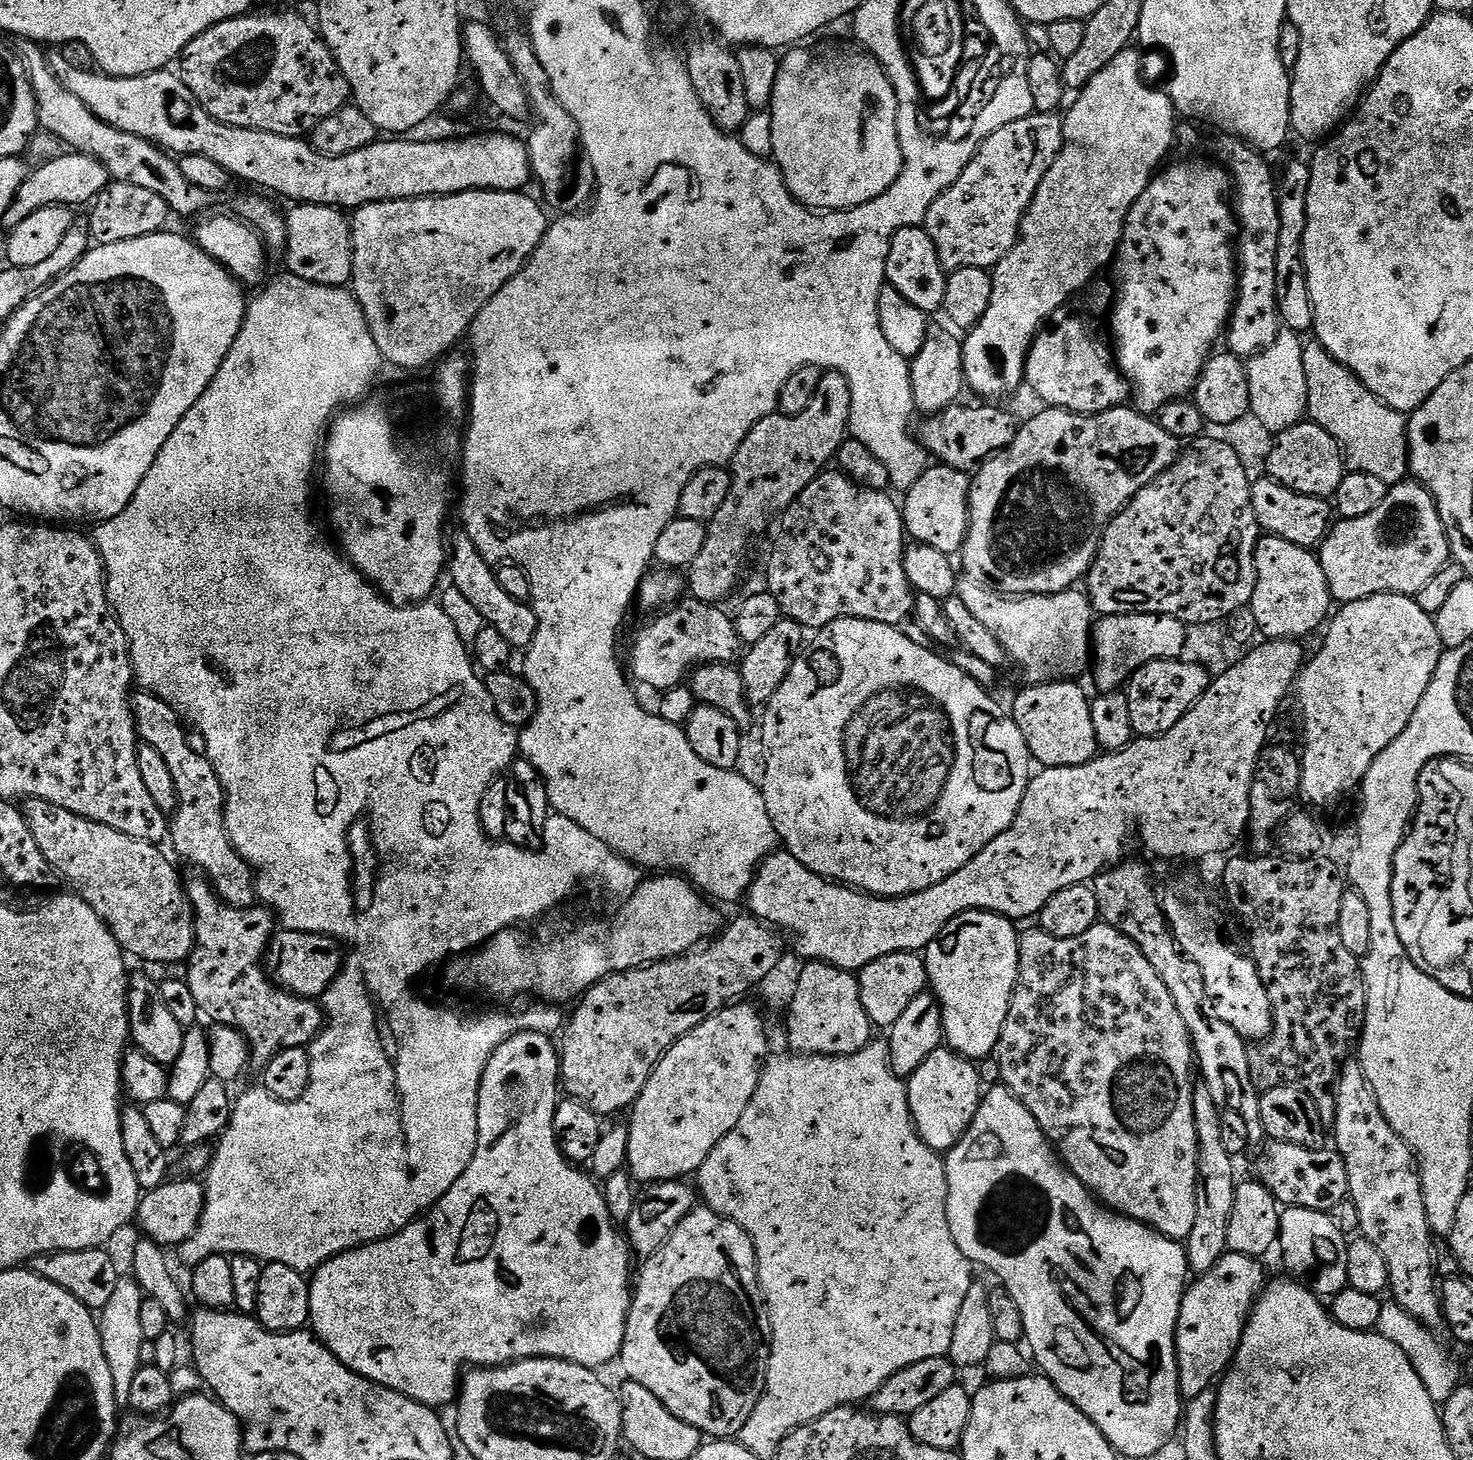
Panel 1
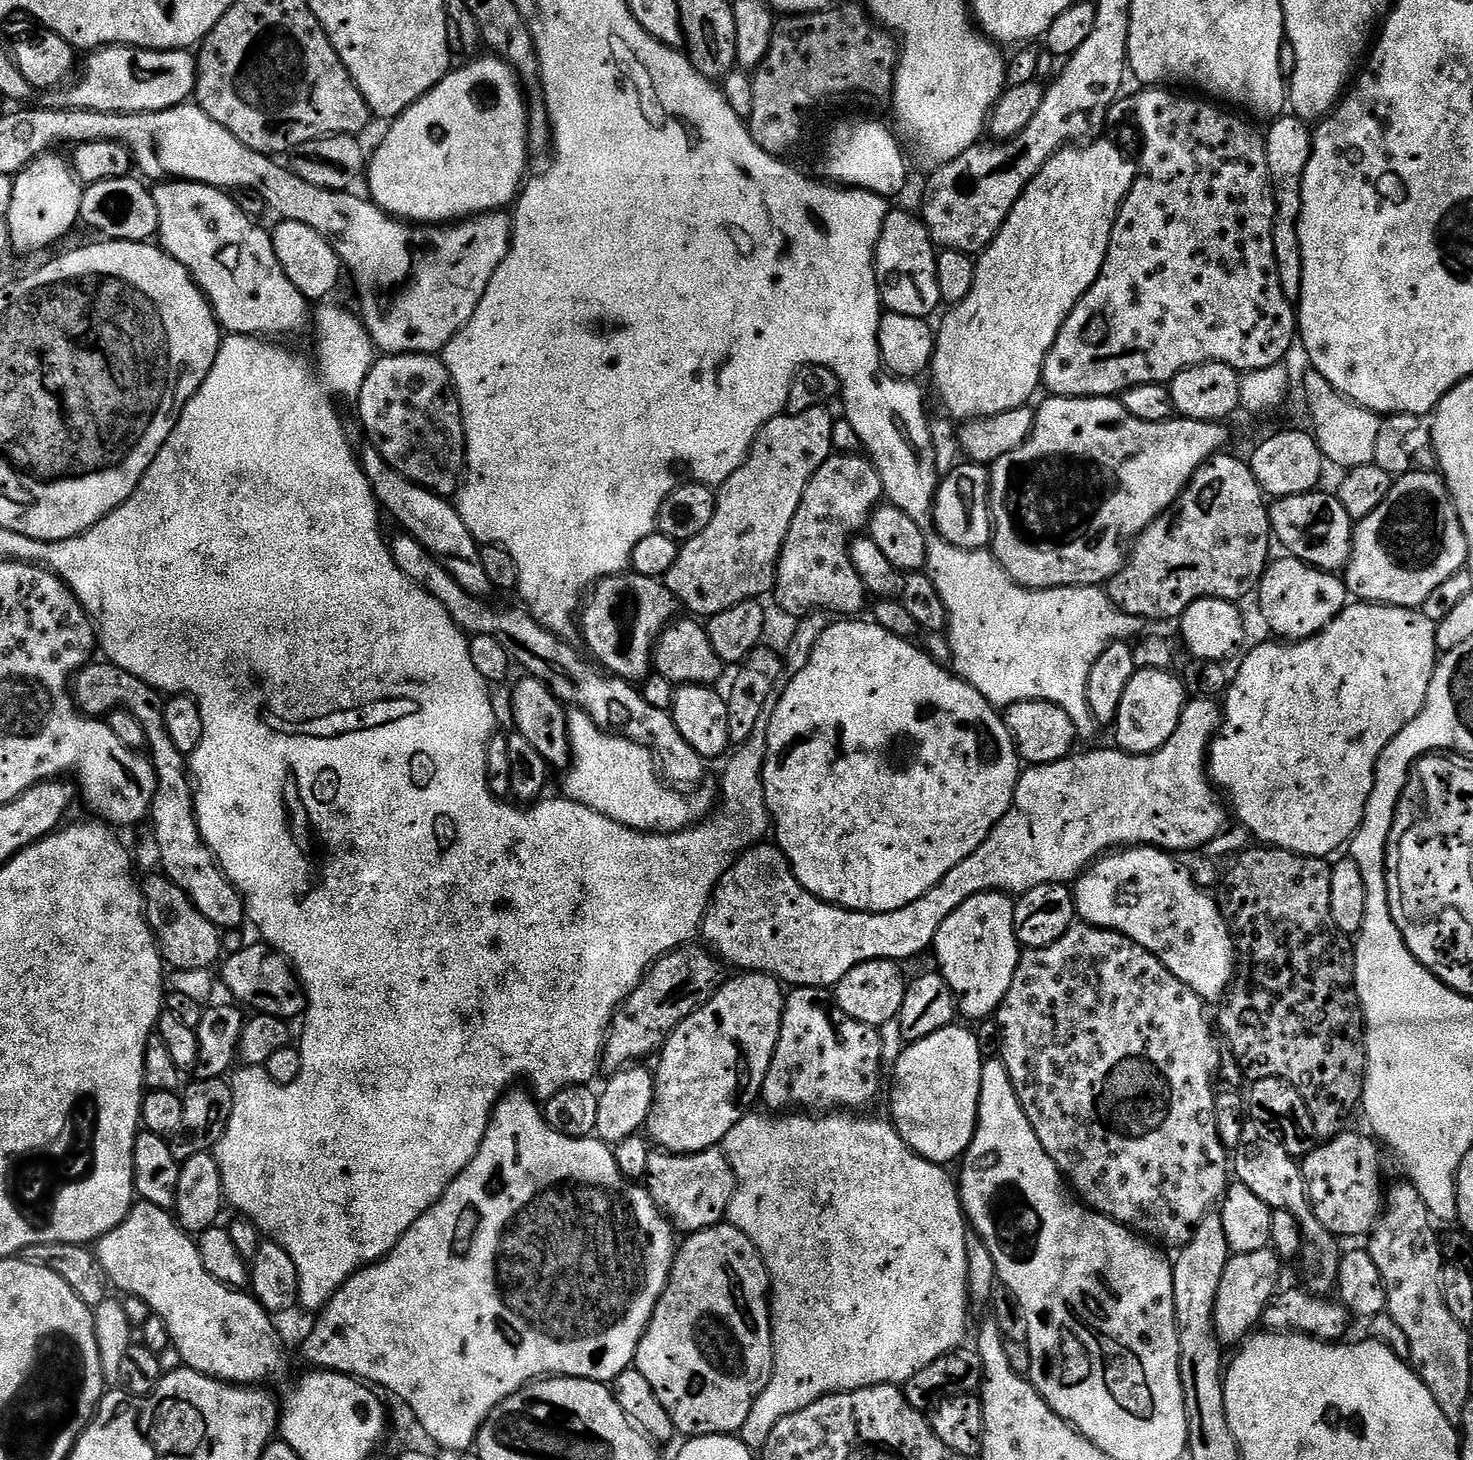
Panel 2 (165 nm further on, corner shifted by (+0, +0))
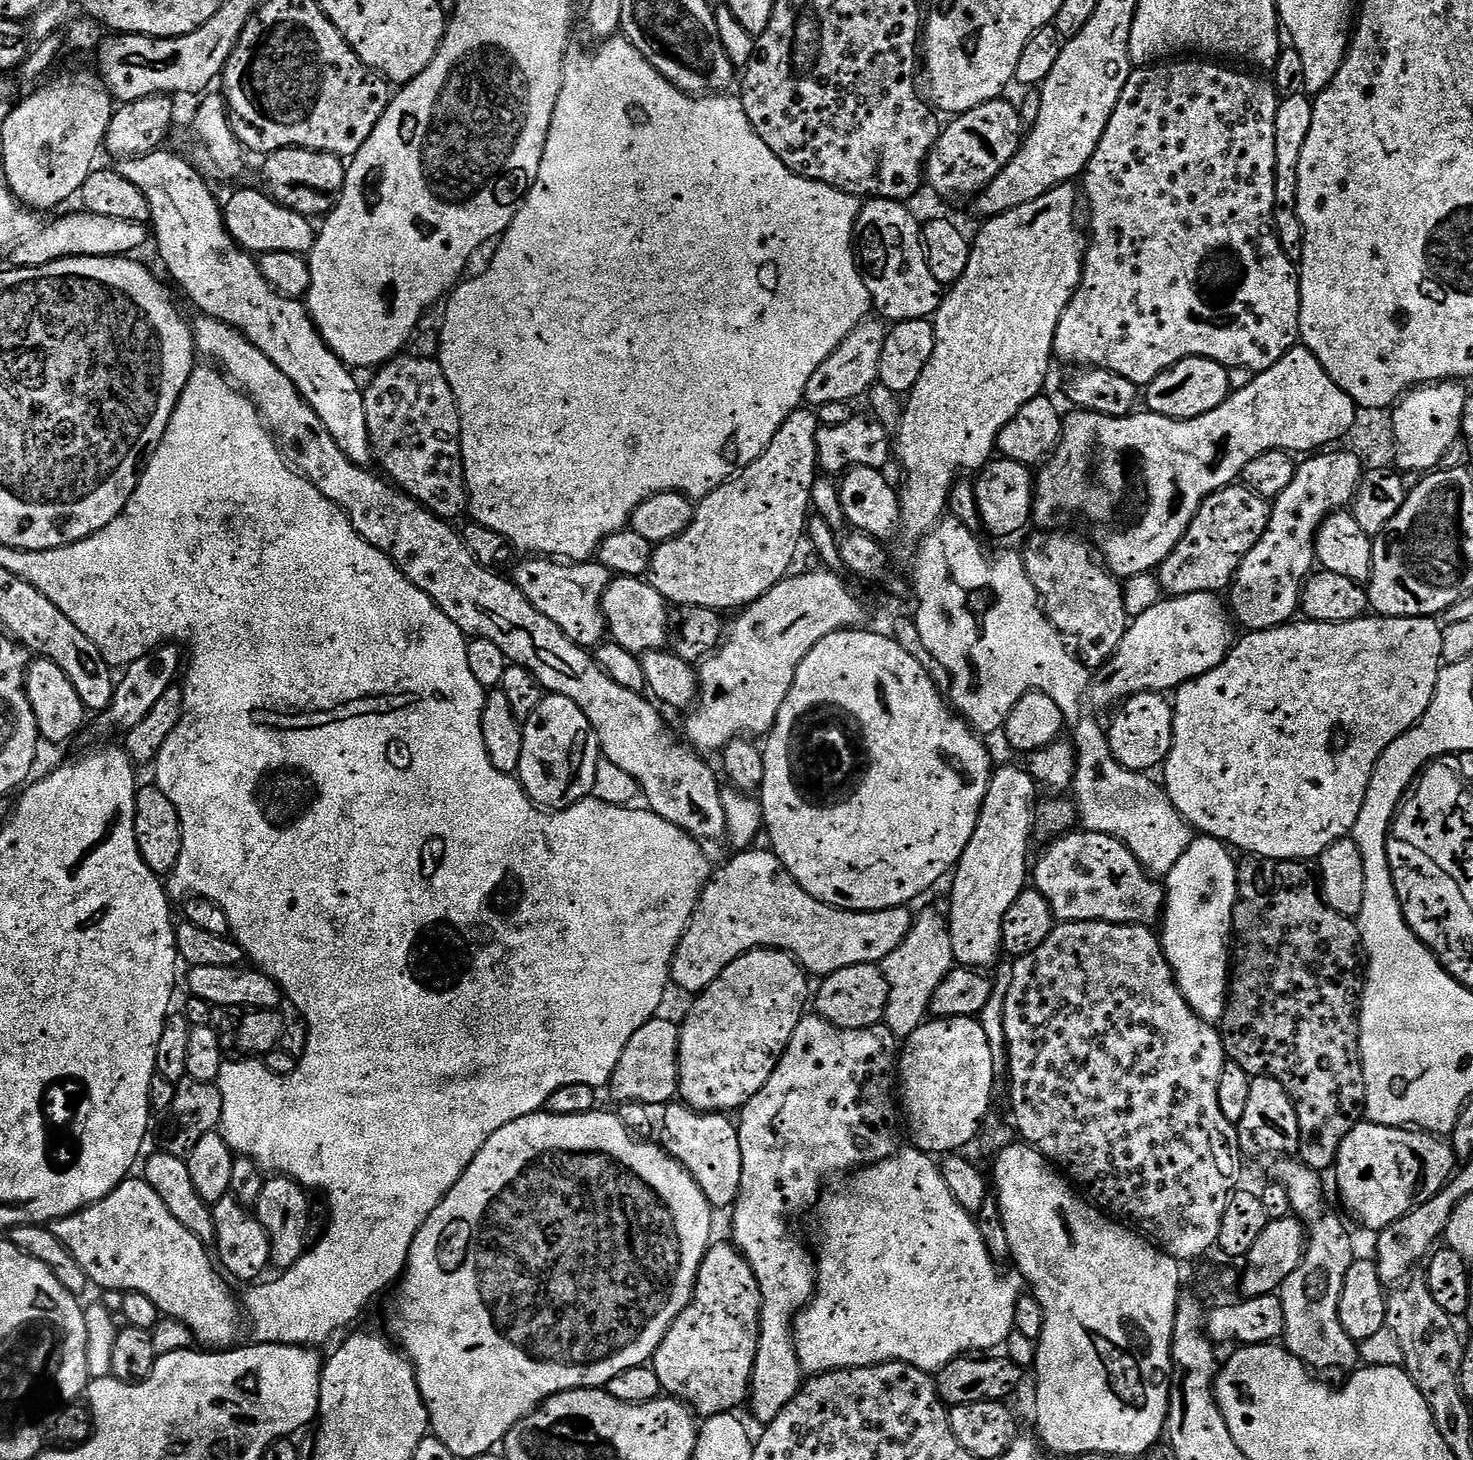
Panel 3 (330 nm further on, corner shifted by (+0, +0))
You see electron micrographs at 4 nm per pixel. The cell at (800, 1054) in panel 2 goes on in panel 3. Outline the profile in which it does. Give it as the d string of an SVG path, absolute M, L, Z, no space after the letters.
M805 1014L801 1016L800 1021L798 1022L798 1026L794 1030L794 1034L790 1038L790 1042L786 1046L786 1050L780 1055L780 1060L776 1063L776 1069L774 1070L774 1074L770 1074L770 1078L766 1082L766 1086L762 1086L762 1090L758 1090L758 1094L754 1094L754 1098L750 1098L750 1102L744 1105L743 1108L739 1109L738 1112L738 1127L740 1130L740 1145L742 1146L742 1182L740 1183L740 1193L738 1194L738 1198L736 1199L736 1203L734 1207L731 1209L730 1215L732 1215L732 1236L730 1236L731 1243L736 1245L737 1250L741 1252L741 1254L746 1258L746 1262L750 1266L750 1270L754 1270L754 1278L758 1278L758 1290L760 1291L760 1337L758 1338L758 1354L756 1355L756 1361L754 1362L754 1370L752 1371L752 1387L750 1389L750 1405L752 1404L752 1412L754 1415L757 1416L758 1419L761 1420L761 1425L768 1425L771 1420L774 1418L778 1418L778 1414L782 1414L782 1410L786 1407L787 1404L791 1400L799 1394L802 1385L805 1383L806 1380L806 1373L803 1368L800 1367L800 1363L798 1362L798 1354L796 1353L796 1341L794 1339L794 1321L796 1319L797 1312L803 1312L805 1308L808 1307L810 1301L812 1301L812 1296L816 1293L816 1257L810 1251L808 1252L808 1248L806 1245L803 1244L802 1241L799 1240L796 1236L791 1236L788 1233L788 1219L791 1216L796 1216L799 1212L804 1212L813 1207L816 1201L820 1198L820 1193L822 1189L825 1187L824 1179L827 1176L836 1176L839 1172L848 1172L844 1174L852 1174L855 1173L857 1170L866 1168L870 1164L877 1164L879 1160L885 1160L886 1158L890 1158L891 1156L896 1155L898 1149L901 1147L900 1144L900 1132L896 1129L896 1116L898 1120L898 1104L897 1101L894 1099L894 1081L897 1079L898 1076L898 1037L892 1033L888 1027L886 1026L877 1026L874 1028L839 1028L838 1026L834 1026L828 1020L824 1020L821 1016L815 1014Z

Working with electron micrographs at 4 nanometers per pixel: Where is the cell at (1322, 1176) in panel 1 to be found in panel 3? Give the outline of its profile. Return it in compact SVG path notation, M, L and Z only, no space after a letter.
M1361 1122L1342 1138L1334 1173L1340 1200L1348 1207L1349 1214L1372 1234L1379 1234L1417 1204L1434 1198L1448 1185L1457 1168L1451 1143L1437 1133Z

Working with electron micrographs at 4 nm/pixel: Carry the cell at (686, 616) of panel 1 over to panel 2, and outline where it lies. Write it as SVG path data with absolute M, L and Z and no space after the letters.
M635 574L605 576L591 589L579 613L578 632L581 637L584 635L589 648L587 651L594 657L597 665L603 666L611 675L618 676L621 680L640 682L653 671L654 645L659 641L664 629L673 623L677 615L676 608L678 609L676 595L667 588L663 579Z

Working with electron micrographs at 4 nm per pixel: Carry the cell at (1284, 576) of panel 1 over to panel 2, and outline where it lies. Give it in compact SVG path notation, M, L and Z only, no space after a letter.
M1284 554L1281 557L1281 560L1273 559L1269 563L1263 578L1260 579L1259 615L1269 623L1273 637L1284 642L1309 640L1311 636L1320 633L1340 611L1348 607L1350 593L1347 583L1339 575L1311 568L1309 564L1304 564L1294 556Z

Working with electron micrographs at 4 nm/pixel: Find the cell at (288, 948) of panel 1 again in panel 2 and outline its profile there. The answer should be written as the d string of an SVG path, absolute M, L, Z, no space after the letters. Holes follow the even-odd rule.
M263 942L248 944L240 948L228 961L223 961L224 969L218 972L219 979L224 979L224 988L237 1005L251 1010L277 1016L292 1022L294 1018L303 1017L306 1001L304 990L300 986L300 977L296 975L289 960L276 949ZM245 1004L245 1005L244 1005ZM248 1007L248 1008L247 1008Z

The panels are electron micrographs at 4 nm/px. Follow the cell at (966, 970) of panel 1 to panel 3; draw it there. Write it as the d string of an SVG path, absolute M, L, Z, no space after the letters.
M1008 764L991 773L978 826L974 826L974 835L950 876L952 905L946 908L946 915L957 965L988 970L1002 956L1004 915L1030 880L1028 843L1032 840L1032 828L1034 832L1036 790L1038 784L1024 766L1015 768Z

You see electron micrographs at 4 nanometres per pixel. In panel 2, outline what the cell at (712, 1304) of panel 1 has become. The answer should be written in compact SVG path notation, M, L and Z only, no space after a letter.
M721 1222L683 1237L666 1290L658 1298L648 1329L636 1347L634 1366L650 1382L658 1402L666 1406L666 1414L670 1414L681 1437L739 1433L742 1422L750 1415L750 1406L766 1390L774 1366L768 1267L742 1230Z

